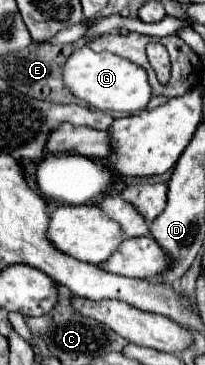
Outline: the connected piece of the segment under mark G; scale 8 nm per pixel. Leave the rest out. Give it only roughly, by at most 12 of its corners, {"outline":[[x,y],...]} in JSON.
{"outline":[[87,45],[65,87],[99,111],[143,111],[145,69]]}

